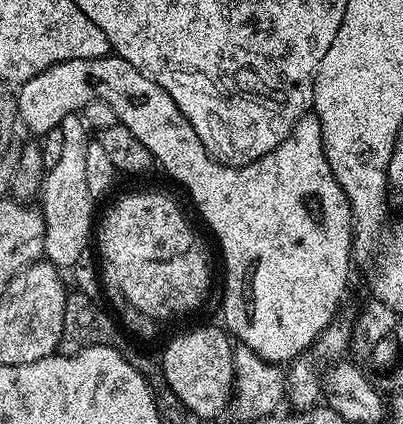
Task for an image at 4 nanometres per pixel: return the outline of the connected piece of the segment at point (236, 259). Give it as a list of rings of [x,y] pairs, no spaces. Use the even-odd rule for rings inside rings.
[[[109,54],[102,58],[74,58],[66,62],[58,62],[46,70],[42,70],[42,74],[38,74],[34,78],[30,78],[26,83],[19,85],[16,98],[18,110],[20,111],[19,123],[23,127],[25,124],[32,132],[43,134],[52,128],[58,128],[64,119],[79,113],[92,100],[104,100],[110,106],[114,106],[114,114],[117,121],[124,124],[126,130],[130,130],[130,134],[134,134],[134,138],[138,138],[142,142],[142,146],[146,146],[146,150],[150,150],[153,161],[159,167],[161,164],[188,191],[188,196],[196,203],[196,208],[200,211],[201,218],[208,223],[209,230],[216,235],[216,240],[220,243],[220,252],[224,255],[223,327],[239,343],[245,344],[247,348],[254,350],[254,354],[258,354],[264,360],[270,361],[271,364],[284,366],[295,360],[296,357],[301,356],[304,352],[307,352],[315,340],[320,337],[324,327],[341,311],[340,299],[343,298],[344,291],[348,288],[348,267],[352,264],[352,252],[354,253],[352,211],[342,186],[337,182],[330,170],[330,162],[326,162],[324,143],[322,142],[322,126],[318,122],[316,115],[309,114],[301,118],[293,126],[292,132],[277,148],[270,150],[269,155],[258,158],[253,164],[246,164],[237,168],[229,167],[227,164],[217,164],[213,161],[212,155],[202,146],[198,134],[194,134],[194,126],[190,126],[188,119],[178,110],[174,98],[170,98],[170,94],[166,94],[166,90],[162,90],[162,86],[158,86],[153,77],[138,74],[138,70],[134,70],[134,66],[130,66],[130,62],[126,62],[118,55]]]

